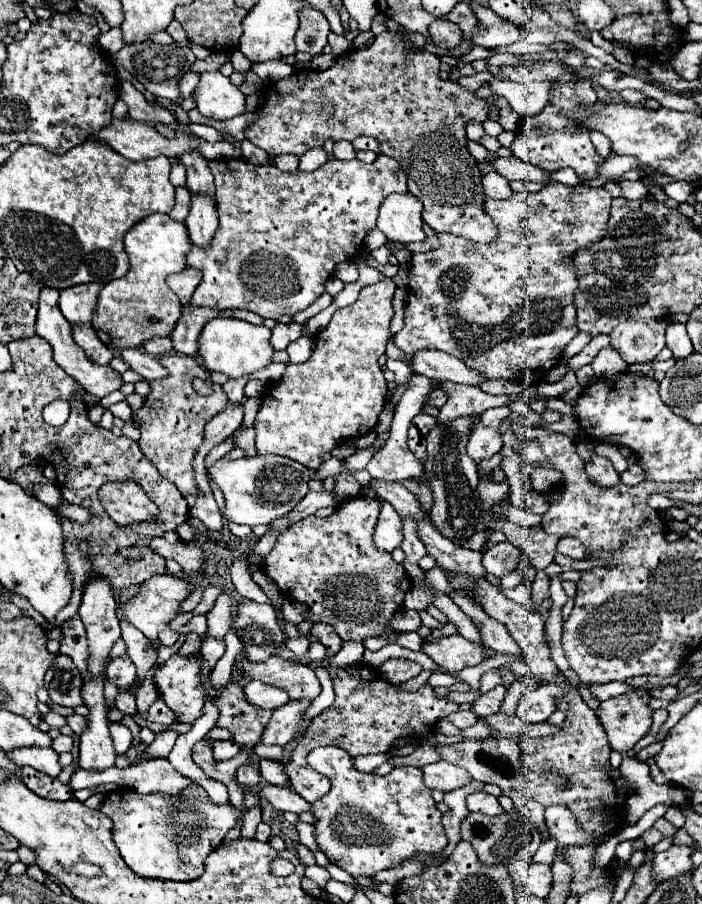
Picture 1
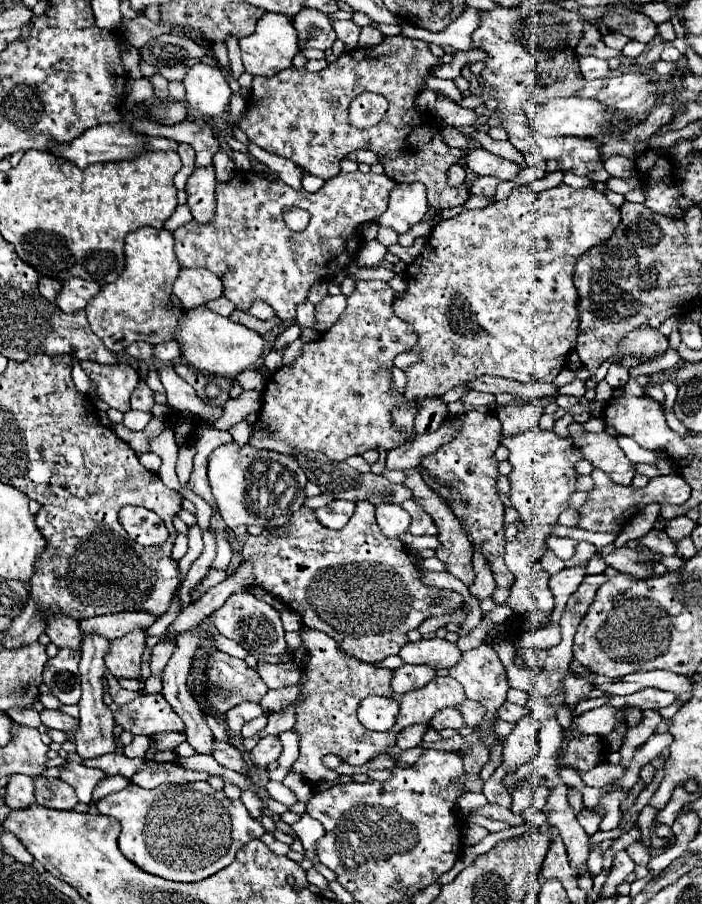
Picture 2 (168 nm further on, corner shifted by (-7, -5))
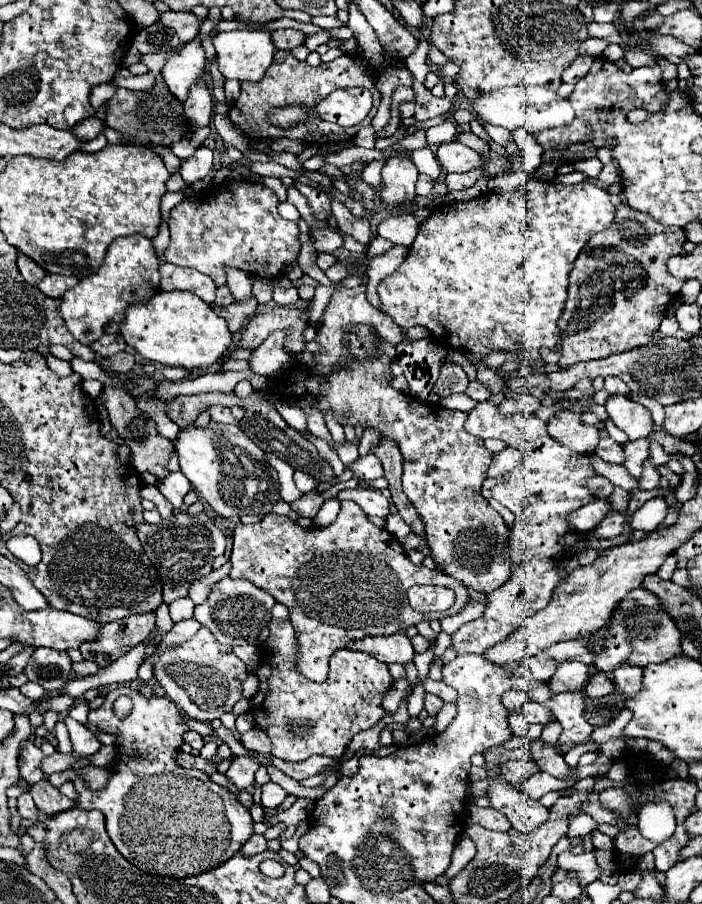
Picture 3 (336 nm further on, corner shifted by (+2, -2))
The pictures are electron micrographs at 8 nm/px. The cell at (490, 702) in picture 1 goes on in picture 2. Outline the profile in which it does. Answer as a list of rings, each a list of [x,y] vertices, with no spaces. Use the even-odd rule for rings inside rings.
[[[505,703],[501,709],[499,709],[499,717],[503,721],[509,721],[509,723],[517,723],[519,719],[531,715],[531,711],[527,707],[519,707],[519,705],[513,705],[513,703]]]

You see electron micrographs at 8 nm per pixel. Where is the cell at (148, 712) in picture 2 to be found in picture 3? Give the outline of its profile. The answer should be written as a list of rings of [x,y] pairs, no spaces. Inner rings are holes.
[[[120,686],[108,692],[104,704],[98,710],[90,710],[88,722],[96,724],[102,732],[118,734],[116,746],[120,752],[120,762],[112,770],[108,784],[98,792],[90,792],[80,778],[74,780],[78,792],[78,806],[100,810],[106,816],[106,830],[110,840],[114,842],[118,852],[124,854],[136,868],[140,868],[142,872],[172,876],[172,878],[196,876],[224,864],[254,834],[250,812],[234,798],[234,794],[228,788],[218,786],[208,778],[208,774],[200,770],[186,770],[176,764],[176,754],[182,746],[184,732],[188,732],[188,724],[172,700],[168,698],[148,700],[142,694],[138,694],[138,690]],[[118,696],[132,698],[134,708],[126,720],[118,720],[112,712],[112,704]]]

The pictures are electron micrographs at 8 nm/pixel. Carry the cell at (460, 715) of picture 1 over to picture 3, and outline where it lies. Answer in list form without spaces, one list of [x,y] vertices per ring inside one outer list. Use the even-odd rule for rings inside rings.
[[[426,694],[426,698],[424,698],[424,708],[426,708],[426,714],[428,716],[436,716],[438,712],[440,712],[440,708],[444,706],[444,702],[438,698],[438,696],[434,696],[434,694]]]

